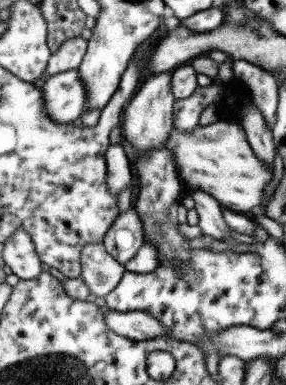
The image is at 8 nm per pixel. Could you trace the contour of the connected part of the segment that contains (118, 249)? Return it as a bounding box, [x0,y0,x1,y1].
[102,207,145,264]

